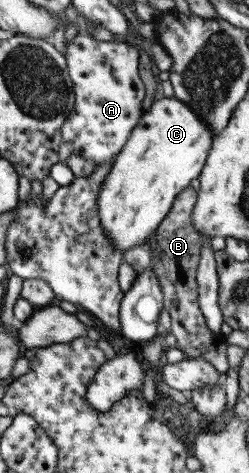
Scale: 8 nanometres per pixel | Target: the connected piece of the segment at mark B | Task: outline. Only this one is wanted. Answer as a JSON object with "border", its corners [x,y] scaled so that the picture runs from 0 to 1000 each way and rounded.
{"border":[[[759,393],[703,416],[679,450],[655,459],[622,488],[622,524],[598,529],[602,567],[622,579],[651,615],[651,645],[687,672],[687,708],[699,708],[711,736],[751,757],[807,757],[847,770],[884,791],[916,780],[888,704],[831,696],[823,674],[791,636],[787,569],[807,529],[803,499],[767,474],[767,446],[787,425],[787,406]]]}

